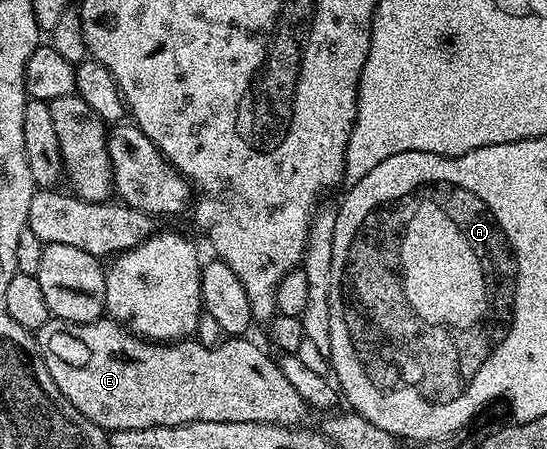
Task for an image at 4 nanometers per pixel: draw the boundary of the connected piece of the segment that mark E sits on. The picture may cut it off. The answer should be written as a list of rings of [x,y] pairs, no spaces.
[[[51,318],[44,327],[38,329],[36,339],[40,354],[44,358],[44,366],[48,366],[48,374],[52,374],[52,382],[56,382],[60,394],[64,394],[64,398],[68,398],[68,402],[72,402],[72,406],[76,406],[76,410],[80,410],[80,414],[84,414],[84,418],[88,418],[96,426],[105,428],[107,433],[120,430],[144,430],[154,426],[184,426],[188,422],[272,422],[293,428],[301,425],[305,421],[302,419],[308,415],[308,409],[302,403],[300,394],[296,394],[296,386],[292,386],[292,382],[288,382],[288,378],[284,378],[279,361],[273,360],[268,353],[257,348],[252,341],[246,340],[250,338],[226,338],[223,344],[218,344],[215,348],[205,348],[204,345],[197,344],[197,339],[194,338],[173,342],[151,342],[143,337],[135,336],[129,328],[109,318],[83,324],[73,324],[67,320]]]

